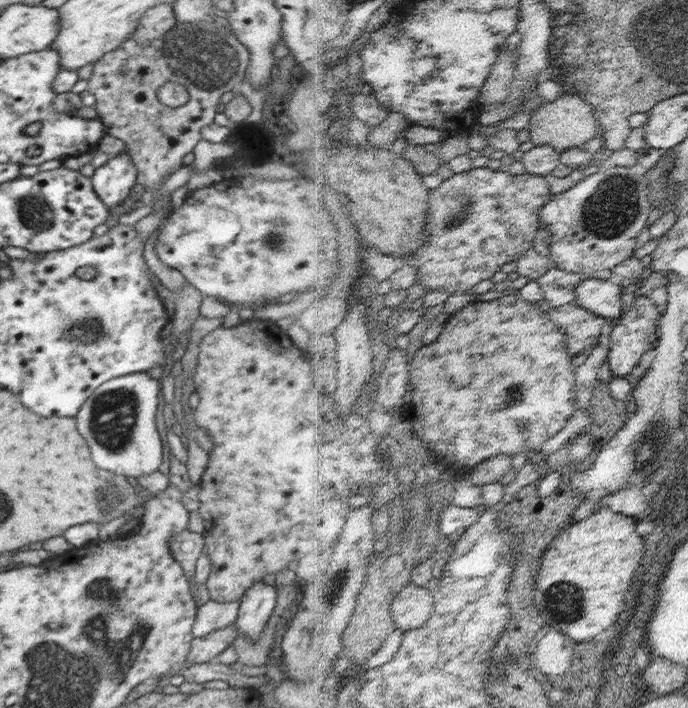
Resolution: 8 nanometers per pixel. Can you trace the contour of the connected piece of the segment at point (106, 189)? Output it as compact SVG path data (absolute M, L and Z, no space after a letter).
M126 151L110 156L91 176L96 194L111 210L119 210L122 201L137 183L137 170Z

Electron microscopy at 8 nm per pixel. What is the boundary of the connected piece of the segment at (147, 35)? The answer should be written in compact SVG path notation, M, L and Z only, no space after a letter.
M157 4L142 15L137 30L134 30L130 38L140 44L155 44L160 40L160 37L163 38L168 33L168 30L172 30L177 25L177 21L172 6L169 4Z

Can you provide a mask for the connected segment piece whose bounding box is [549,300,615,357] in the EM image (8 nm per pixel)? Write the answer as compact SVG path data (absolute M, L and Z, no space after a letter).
M578 300L549 310L555 321L567 332L571 355L590 351L603 336L606 326L613 326L614 320L600 316L580 305Z

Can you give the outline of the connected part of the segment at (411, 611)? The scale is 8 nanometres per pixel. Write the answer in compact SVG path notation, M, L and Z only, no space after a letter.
M415 582L409 584L393 602L392 612L398 628L411 631L423 627L435 614L435 595L428 586L418 586Z

